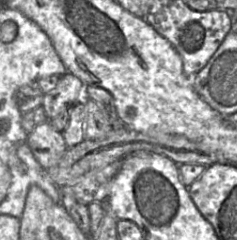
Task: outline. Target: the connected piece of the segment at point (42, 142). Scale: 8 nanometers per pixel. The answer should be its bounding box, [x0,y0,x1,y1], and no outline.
[28,121,68,170]

